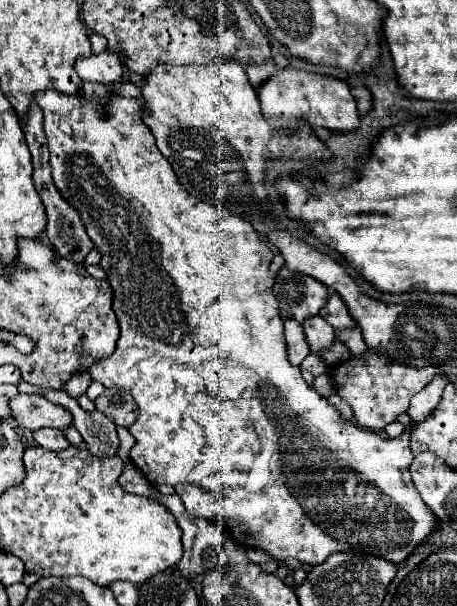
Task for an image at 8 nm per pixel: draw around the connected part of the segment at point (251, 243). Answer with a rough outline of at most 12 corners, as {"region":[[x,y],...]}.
{"region":[[35,94],[101,252],[131,462],[235,542],[405,560],[409,432],[291,366],[249,222],[143,102]]}

